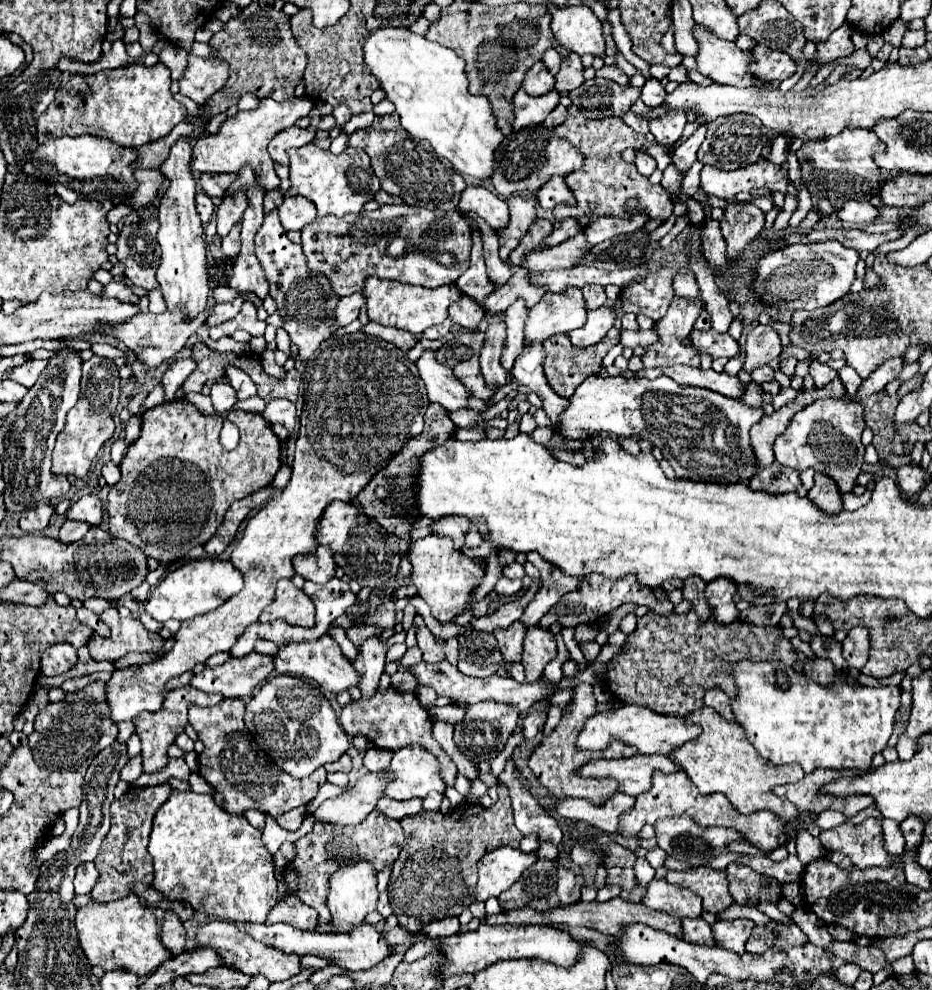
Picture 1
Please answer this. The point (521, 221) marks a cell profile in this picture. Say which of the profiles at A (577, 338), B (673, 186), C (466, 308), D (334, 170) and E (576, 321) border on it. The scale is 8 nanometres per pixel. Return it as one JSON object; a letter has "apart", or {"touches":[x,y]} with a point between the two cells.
{"A":"apart","B":"apart","C":"apart","D":"apart","E":"apart"}

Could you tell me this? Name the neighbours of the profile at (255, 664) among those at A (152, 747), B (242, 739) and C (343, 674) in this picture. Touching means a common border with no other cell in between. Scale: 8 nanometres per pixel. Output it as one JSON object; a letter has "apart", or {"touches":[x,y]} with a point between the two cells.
{"A":{"touches":[207,692]},"B":{"touches":[235,698]},"C":{"touches":[273,664]}}

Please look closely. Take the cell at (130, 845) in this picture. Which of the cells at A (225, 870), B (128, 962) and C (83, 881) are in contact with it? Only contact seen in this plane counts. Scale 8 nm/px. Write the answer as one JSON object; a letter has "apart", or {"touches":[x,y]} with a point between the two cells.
{"A":{"touches":[149,838]},"B":{"touches":[112,900]},"C":{"touches":[98,876]}}

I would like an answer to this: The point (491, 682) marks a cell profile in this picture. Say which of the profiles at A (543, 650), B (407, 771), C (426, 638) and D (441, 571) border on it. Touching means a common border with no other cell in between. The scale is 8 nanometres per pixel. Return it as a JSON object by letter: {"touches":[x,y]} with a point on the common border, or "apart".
{"A":{"touches":[535,681]},"B":"apart","C":{"touches":[439,661]},"D":"apart"}

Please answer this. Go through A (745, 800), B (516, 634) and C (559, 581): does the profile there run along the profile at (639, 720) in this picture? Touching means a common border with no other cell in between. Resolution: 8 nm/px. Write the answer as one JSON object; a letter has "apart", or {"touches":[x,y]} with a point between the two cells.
{"A":{"touches":[692,738]},"B":"apart","C":"apart"}

